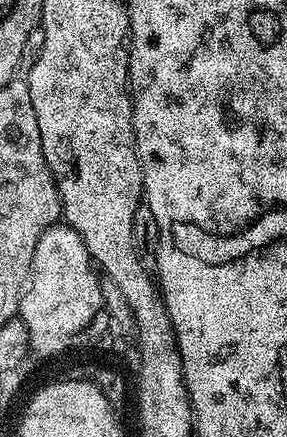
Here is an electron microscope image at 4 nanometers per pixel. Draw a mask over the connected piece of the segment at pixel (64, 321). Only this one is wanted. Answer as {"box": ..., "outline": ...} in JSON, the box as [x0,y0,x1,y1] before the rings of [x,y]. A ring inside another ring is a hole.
{"box":[20,223,100,352],"outline":[[[54,223],[42,238],[38,238],[38,246],[34,246],[30,283],[24,289],[20,309],[24,312],[24,319],[28,320],[24,328],[41,352],[56,352],[86,334],[90,317],[100,305],[99,280],[88,247],[69,224]]]}

